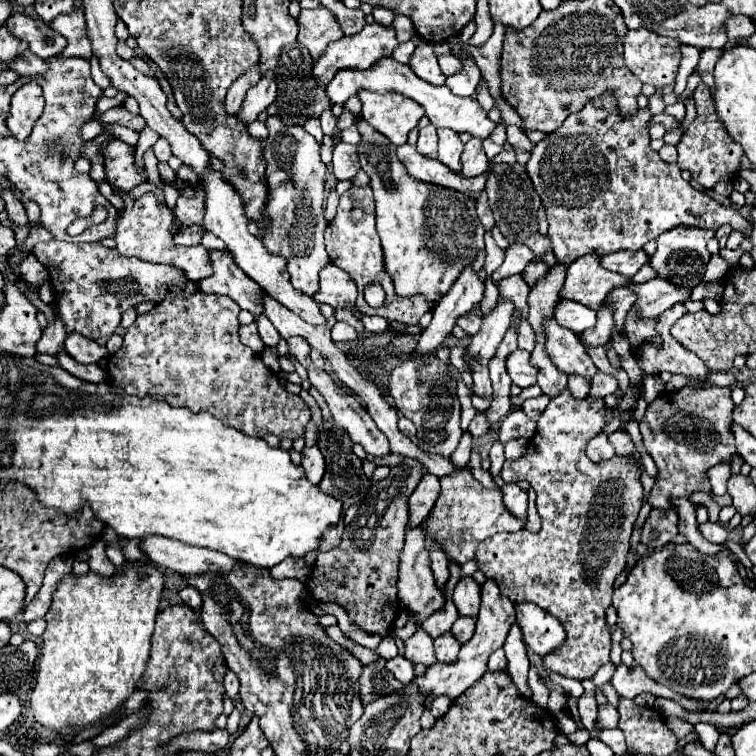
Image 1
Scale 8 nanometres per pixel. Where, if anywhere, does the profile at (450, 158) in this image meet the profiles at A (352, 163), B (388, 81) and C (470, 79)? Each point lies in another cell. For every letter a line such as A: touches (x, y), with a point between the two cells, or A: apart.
A: apart
B: touches (449, 129)
C: apart

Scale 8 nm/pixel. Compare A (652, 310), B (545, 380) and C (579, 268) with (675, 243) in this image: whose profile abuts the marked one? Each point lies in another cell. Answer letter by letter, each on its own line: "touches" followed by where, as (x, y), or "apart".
A: touches (675, 283)
B: touches (686, 224)
C: touches (653, 269)

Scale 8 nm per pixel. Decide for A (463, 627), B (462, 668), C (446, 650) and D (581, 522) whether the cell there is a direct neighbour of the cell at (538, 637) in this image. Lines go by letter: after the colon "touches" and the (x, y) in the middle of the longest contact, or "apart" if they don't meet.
A: apart
B: touches (514, 614)
C: apart
D: touches (553, 617)

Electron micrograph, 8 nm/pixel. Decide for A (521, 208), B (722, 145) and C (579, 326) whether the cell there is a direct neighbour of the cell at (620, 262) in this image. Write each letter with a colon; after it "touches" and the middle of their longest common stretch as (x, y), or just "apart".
A: apart
B: apart
C: apart

